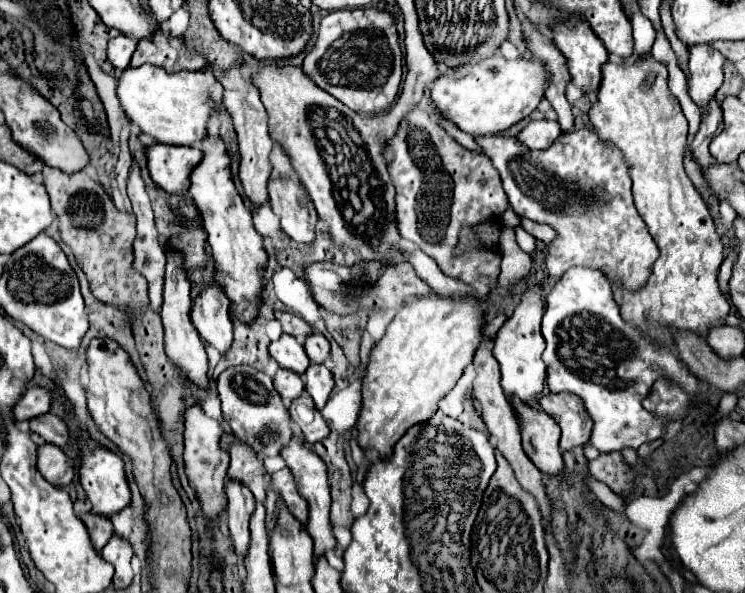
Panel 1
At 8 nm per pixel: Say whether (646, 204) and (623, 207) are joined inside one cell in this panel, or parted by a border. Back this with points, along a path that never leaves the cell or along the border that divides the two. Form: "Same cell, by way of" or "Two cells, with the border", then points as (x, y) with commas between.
Two cells, with the border (627, 167), (632, 180), (635, 206), (639, 211), (640, 217), (643, 217), (645, 224), (647, 224), (648, 231), (651, 233), (655, 243)

